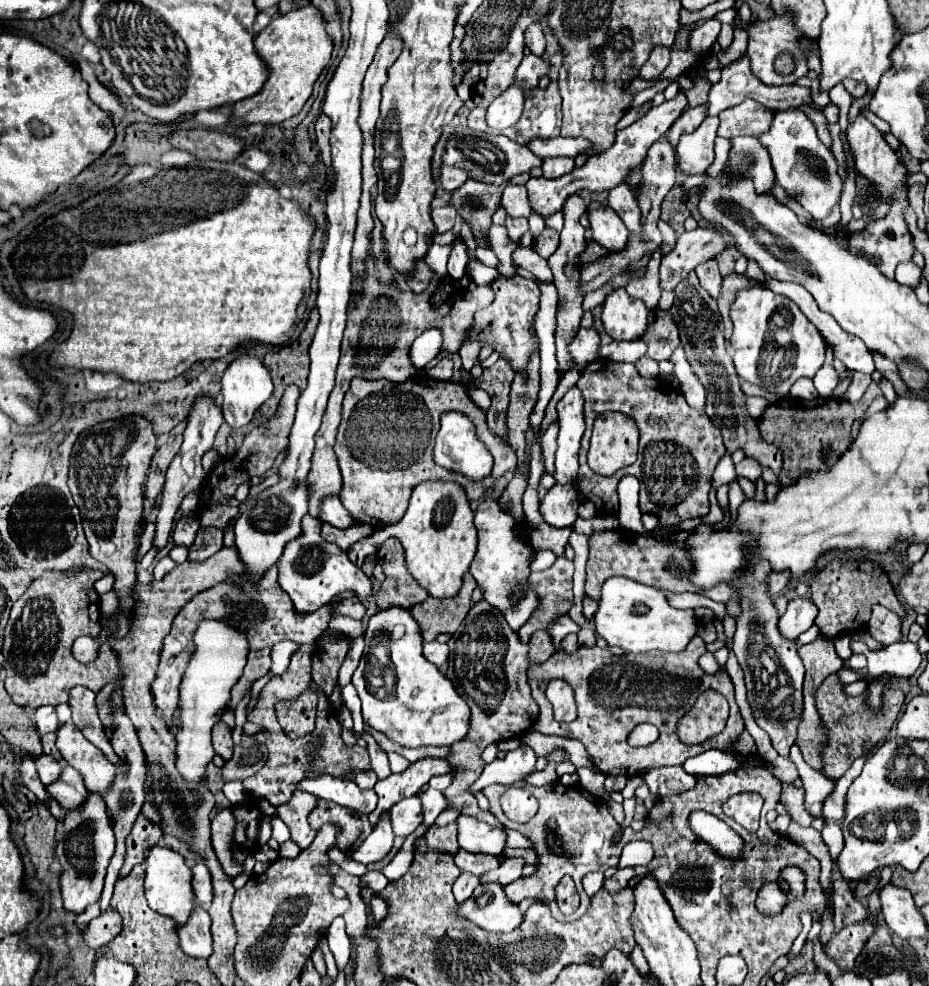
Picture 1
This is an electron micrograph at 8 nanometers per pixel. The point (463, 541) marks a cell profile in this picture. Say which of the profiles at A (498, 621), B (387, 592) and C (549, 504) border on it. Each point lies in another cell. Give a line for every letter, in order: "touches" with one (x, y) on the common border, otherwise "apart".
A: apart
B: touches (419, 584)
C: apart

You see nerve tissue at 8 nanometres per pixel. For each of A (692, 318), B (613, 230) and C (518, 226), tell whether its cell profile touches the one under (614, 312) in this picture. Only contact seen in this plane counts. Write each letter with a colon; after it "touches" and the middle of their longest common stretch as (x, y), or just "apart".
A: apart
B: apart
C: apart

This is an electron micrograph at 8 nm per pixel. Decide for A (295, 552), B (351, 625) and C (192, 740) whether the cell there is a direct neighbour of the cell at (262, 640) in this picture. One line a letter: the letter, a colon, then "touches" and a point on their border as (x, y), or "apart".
A: touches (290, 598)
B: touches (344, 615)
C: touches (193, 649)

